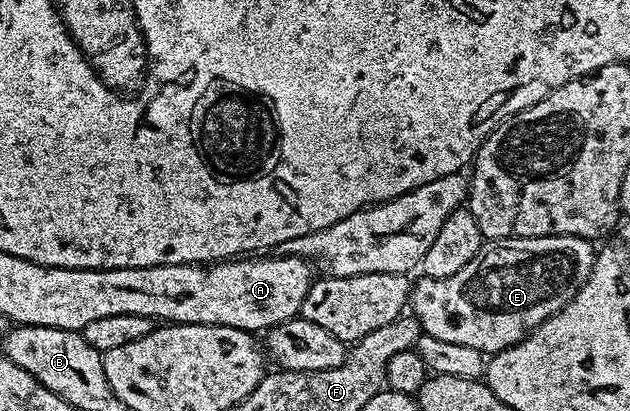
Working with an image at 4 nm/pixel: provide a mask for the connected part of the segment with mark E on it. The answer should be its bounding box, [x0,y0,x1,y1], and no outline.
[410,236,596,354]

